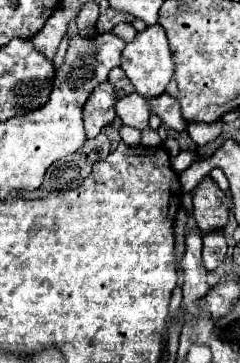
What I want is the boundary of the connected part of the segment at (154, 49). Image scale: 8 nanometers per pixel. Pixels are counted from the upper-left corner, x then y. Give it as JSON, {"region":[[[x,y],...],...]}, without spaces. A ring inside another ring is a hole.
{"region":[[[149,25],[145,31],[137,31],[131,43],[125,43],[123,53],[121,53],[121,69],[135,85],[135,91],[143,95],[145,99],[159,97],[161,93],[165,93],[165,87],[173,77],[175,65],[171,61],[171,51],[169,51],[167,37],[161,25]]]}

